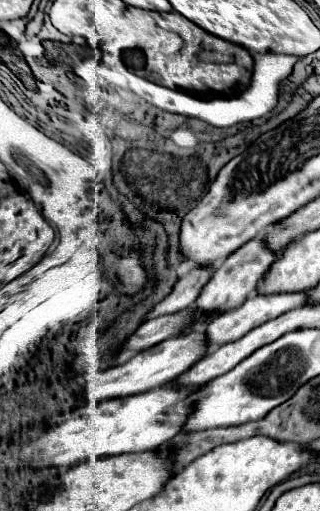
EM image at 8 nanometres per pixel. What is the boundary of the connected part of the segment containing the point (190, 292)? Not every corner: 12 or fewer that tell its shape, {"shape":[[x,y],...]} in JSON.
{"shape":[[193,267],[145,319],[171,315],[191,307],[211,267]]}

